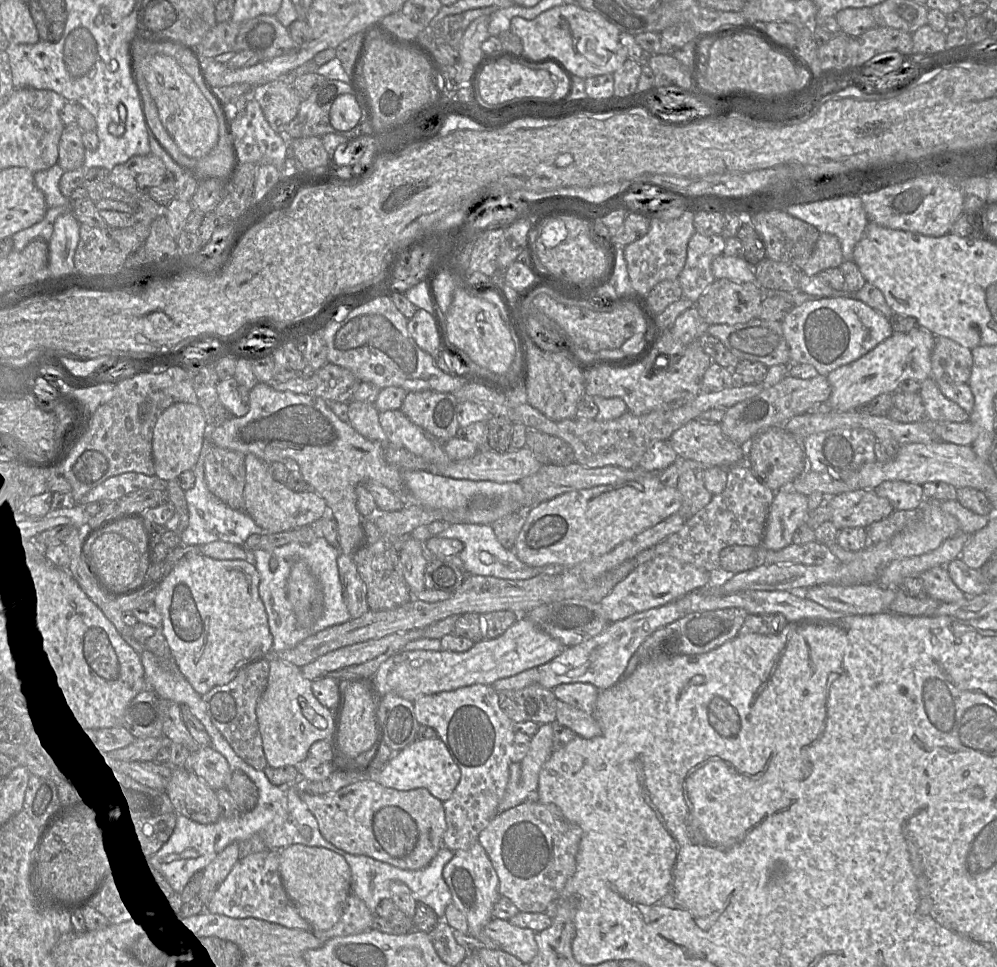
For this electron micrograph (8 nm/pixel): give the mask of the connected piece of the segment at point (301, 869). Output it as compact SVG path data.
M294 844L279 851L279 873L287 895L313 930L329 930L339 921L351 893L351 869L344 857L326 848Z

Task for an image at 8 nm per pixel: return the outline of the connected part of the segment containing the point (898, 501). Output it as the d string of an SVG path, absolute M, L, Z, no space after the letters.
M884 481L873 490L878 496L888 499L894 511L916 509L924 500L921 485L904 481Z

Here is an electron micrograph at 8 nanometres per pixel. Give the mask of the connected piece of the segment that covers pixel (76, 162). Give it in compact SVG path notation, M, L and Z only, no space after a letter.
M77 124L64 127L58 144L58 165L64 171L71 171L83 166L85 147L82 140L83 130Z

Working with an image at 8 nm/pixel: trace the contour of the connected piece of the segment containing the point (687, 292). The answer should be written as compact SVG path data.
M695 232L690 238L686 262L678 279L682 289L682 297L690 300L694 306L702 293L716 280L711 270L711 263L715 257L722 255L724 248L725 238L721 235L704 236Z

